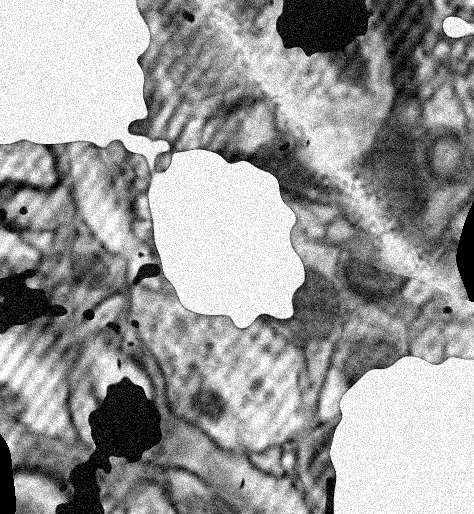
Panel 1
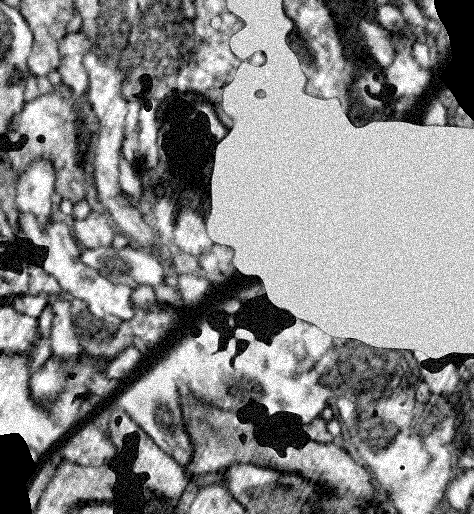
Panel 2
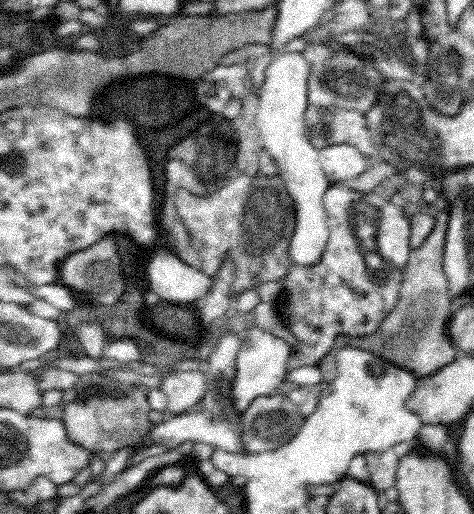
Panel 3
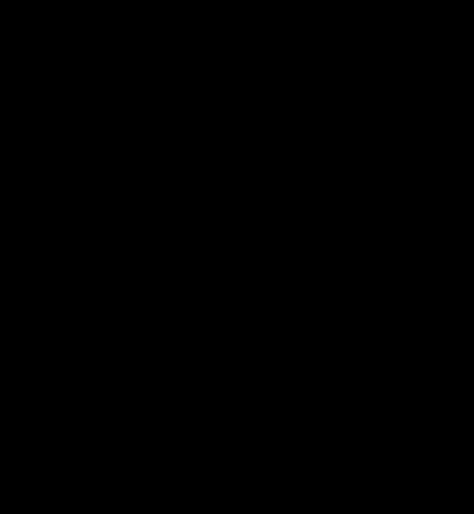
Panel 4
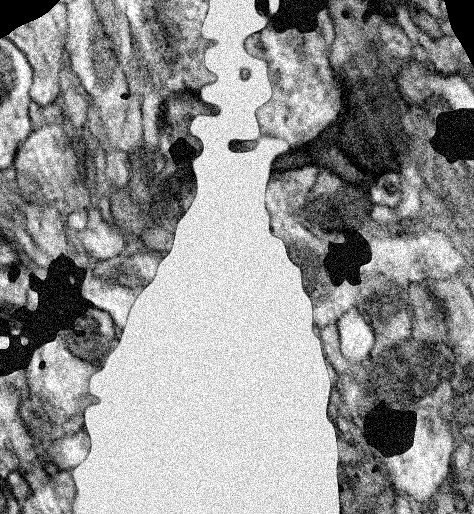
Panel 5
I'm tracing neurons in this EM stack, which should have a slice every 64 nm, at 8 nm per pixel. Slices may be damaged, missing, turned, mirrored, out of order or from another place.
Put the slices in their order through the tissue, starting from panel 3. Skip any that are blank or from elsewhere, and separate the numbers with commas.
3, 5, 2, 1

